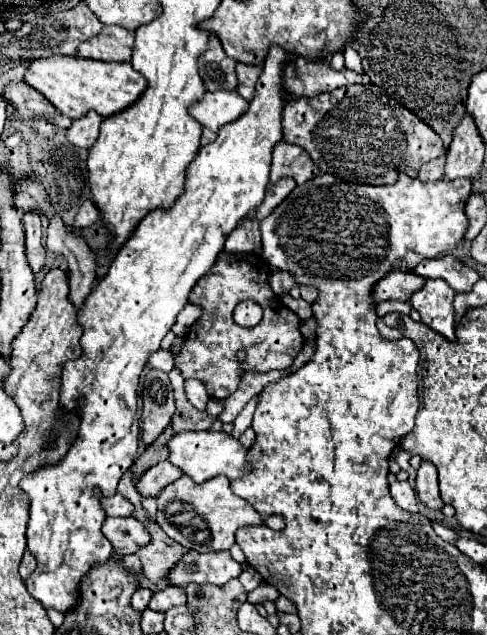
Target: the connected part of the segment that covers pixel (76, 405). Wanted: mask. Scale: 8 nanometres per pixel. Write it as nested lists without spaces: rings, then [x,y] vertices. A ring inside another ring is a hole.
[[[271,47],[263,73],[259,77],[259,85],[255,87],[255,97],[249,103],[249,109],[233,121],[225,125],[217,139],[199,149],[191,165],[187,167],[185,191],[171,207],[153,209],[143,221],[135,227],[131,237],[121,245],[117,257],[113,259],[109,273],[103,281],[93,289],[87,297],[85,307],[79,311],[77,321],[83,325],[81,347],[83,355],[75,361],[63,365],[61,377],[61,407],[77,409],[81,417],[81,429],[71,443],[67,455],[59,461],[59,465],[47,465],[21,481],[21,489],[31,497],[29,521],[27,526],[27,549],[33,553],[37,561],[35,571],[25,581],[31,597],[43,603],[45,609],[55,609],[61,615],[71,613],[79,601],[79,587],[83,577],[91,571],[97,561],[105,561],[113,553],[111,541],[103,535],[101,525],[105,519],[105,509],[101,507],[101,499],[93,493],[93,487],[99,487],[103,495],[115,495],[117,483],[121,475],[133,465],[137,457],[139,443],[139,421],[137,421],[137,383],[141,369],[147,363],[149,353],[159,349],[163,337],[173,327],[177,313],[189,303],[189,293],[195,283],[209,273],[215,265],[219,253],[223,251],[227,235],[255,209],[263,197],[269,181],[271,167],[271,151],[275,143],[281,141],[281,111],[283,111],[283,87],[279,85],[279,77],[283,71],[283,61],[287,61],[287,53],[279,47]],[[57,575],[65,575],[67,585],[61,585]]]

